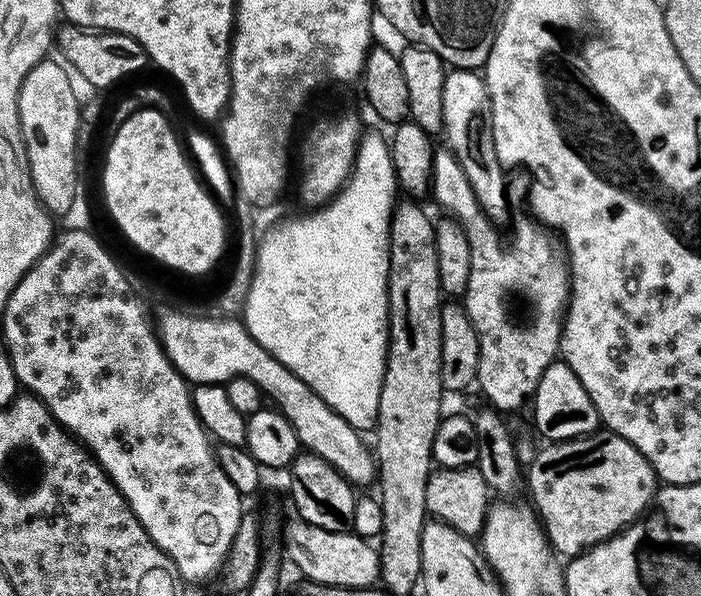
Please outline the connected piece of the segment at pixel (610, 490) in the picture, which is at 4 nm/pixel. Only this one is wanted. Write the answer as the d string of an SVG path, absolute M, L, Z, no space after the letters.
M600 435L545 443L545 448L533 455L526 468L526 488L528 484L528 492L536 503L534 511L544 525L548 543L564 558L581 556L589 548L595 548L611 536L617 536L623 528L630 527L635 520L645 515L658 496L656 471L650 462L646 462L642 453L630 442L626 442L626 438Z

